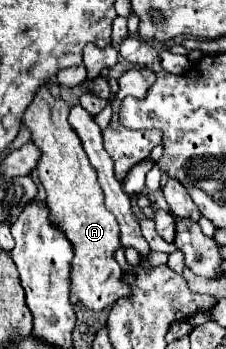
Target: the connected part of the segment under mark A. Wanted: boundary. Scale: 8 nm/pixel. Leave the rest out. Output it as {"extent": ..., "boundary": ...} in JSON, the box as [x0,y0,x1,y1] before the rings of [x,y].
{"extent":[23,87,131,311],"boundary":[[[39,87],[35,97],[33,97],[33,103],[23,113],[23,125],[31,131],[31,141],[43,153],[41,159],[39,159],[39,165],[37,165],[37,177],[39,177],[39,181],[41,181],[45,193],[47,193],[45,205],[49,209],[49,219],[55,227],[59,227],[63,231],[63,235],[73,245],[73,253],[75,253],[73,263],[71,263],[71,297],[73,297],[73,303],[79,303],[81,307],[91,309],[91,311],[103,311],[103,309],[111,307],[117,299],[131,295],[131,287],[125,283],[123,271],[115,261],[115,251],[121,247],[119,227],[115,223],[115,217],[103,205],[103,191],[99,187],[97,173],[91,167],[83,147],[79,143],[79,137],[75,135],[73,127],[67,121],[69,109],[71,109],[71,105],[65,103],[61,97],[53,97],[47,87]]]}

